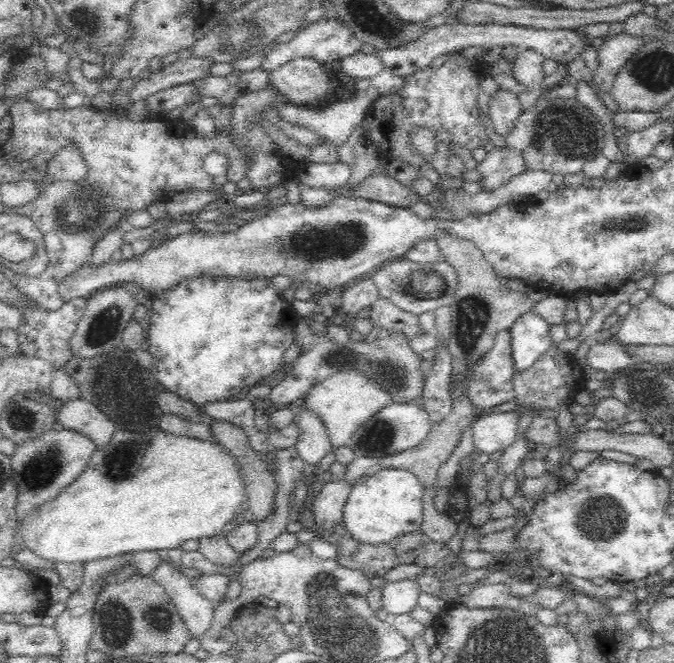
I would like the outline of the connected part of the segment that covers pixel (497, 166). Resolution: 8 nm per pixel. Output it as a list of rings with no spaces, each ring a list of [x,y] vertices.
[[[508,148],[504,150],[493,149],[487,153],[486,158],[475,168],[480,174],[480,188],[482,192],[493,191],[509,182],[514,176],[524,170],[522,156]]]

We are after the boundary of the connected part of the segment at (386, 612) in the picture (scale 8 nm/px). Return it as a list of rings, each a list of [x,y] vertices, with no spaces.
[[[409,580],[387,582],[381,589],[381,615],[390,617],[410,613],[416,608],[419,592]]]

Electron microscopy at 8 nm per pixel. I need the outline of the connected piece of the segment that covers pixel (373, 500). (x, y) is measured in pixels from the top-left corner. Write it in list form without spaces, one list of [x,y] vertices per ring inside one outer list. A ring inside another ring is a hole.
[[[382,468],[371,473],[362,484],[355,484],[343,508],[343,524],[362,542],[382,544],[412,529],[420,530],[423,521],[424,483],[416,473],[404,468]]]

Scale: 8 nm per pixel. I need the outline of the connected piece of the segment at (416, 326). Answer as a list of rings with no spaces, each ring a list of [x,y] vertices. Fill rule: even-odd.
[[[378,297],[370,307],[370,317],[373,327],[381,328],[379,333],[388,336],[398,333],[406,337],[408,342],[417,336],[424,335],[418,315],[402,310],[387,298]]]

